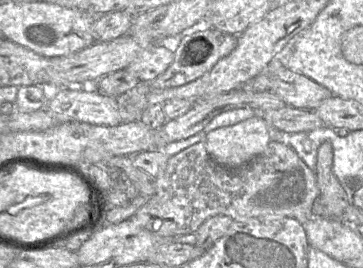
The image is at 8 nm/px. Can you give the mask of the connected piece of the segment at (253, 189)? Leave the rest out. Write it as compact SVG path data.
M201 141L168 159L165 168L156 178L155 194L129 219L162 237L195 233L202 223L216 215L226 215L238 221L275 215L292 217L302 224L315 216L314 204L319 192L316 173L283 142L270 141L266 149L250 162L231 169L215 162L208 154L204 141Z

